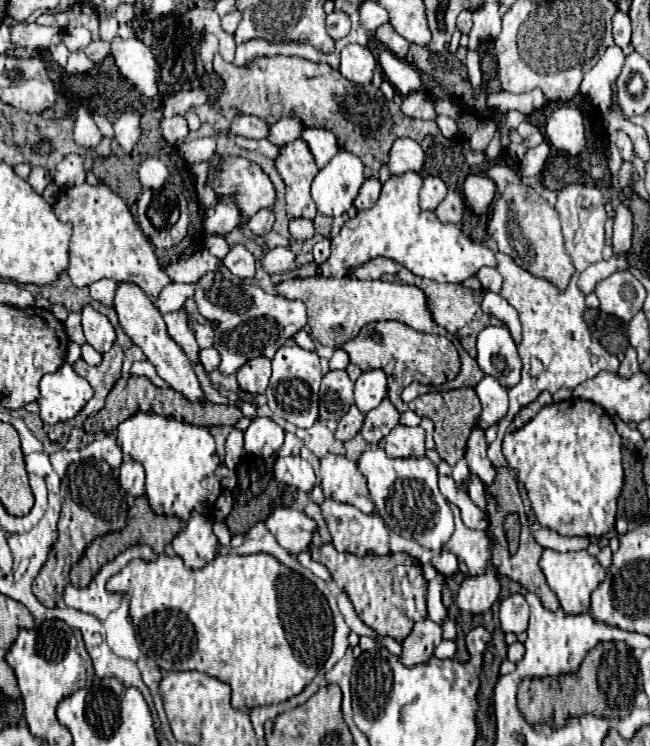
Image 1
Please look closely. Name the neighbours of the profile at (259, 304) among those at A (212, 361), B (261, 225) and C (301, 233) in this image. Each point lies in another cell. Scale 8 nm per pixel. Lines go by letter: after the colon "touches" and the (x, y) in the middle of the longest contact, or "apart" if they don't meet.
A: touches (220, 356)
B: apart
C: apart

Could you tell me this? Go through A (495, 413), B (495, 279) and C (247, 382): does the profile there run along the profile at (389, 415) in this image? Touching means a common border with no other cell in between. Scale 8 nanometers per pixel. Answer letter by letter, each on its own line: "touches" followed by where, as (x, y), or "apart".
A: apart
B: apart
C: apart

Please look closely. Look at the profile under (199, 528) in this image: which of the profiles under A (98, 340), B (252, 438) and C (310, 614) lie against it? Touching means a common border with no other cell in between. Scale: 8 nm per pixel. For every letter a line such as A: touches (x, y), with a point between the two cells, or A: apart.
A: apart
B: apart
C: touches (195, 569)

